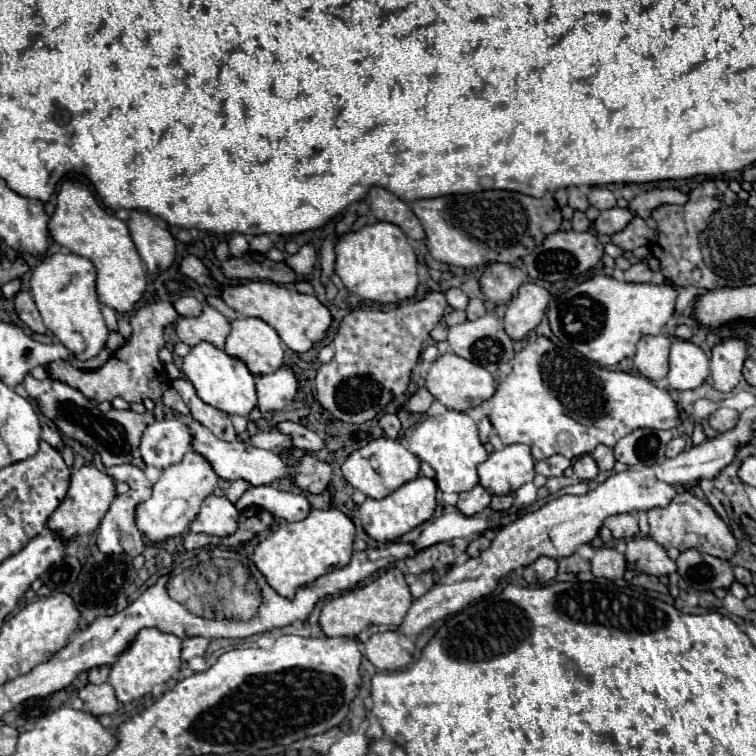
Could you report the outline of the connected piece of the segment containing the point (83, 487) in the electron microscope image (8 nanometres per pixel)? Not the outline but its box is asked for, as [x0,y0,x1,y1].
[48,465,116,541]

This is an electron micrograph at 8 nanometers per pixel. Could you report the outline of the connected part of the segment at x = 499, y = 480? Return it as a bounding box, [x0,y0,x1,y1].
[478,445,536,495]

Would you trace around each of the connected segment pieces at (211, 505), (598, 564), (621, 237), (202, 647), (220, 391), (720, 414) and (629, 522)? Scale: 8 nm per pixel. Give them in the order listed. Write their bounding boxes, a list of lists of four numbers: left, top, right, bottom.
[[190,495,238,537],[592,547,626,579],[612,217,654,251],[182,637,208,661],[182,343,258,417],[708,407,738,433],[604,513,640,539]]

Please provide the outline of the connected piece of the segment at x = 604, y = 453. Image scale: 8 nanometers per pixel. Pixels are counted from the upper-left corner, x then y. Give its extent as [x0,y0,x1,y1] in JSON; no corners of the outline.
[592,445,616,471]

